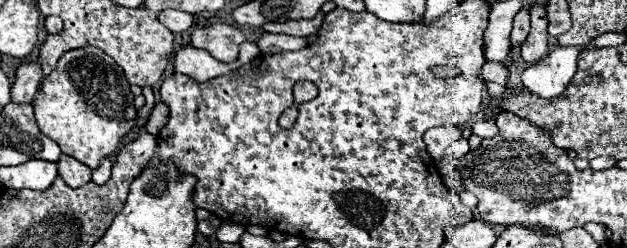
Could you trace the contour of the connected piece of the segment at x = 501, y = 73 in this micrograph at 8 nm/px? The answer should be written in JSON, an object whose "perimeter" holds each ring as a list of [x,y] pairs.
{"perimeter":[[[485,62],[483,68],[481,68],[481,76],[485,82],[497,82],[501,86],[507,86],[507,76],[509,76],[509,70],[503,66],[503,64],[495,64],[495,62]]]}

